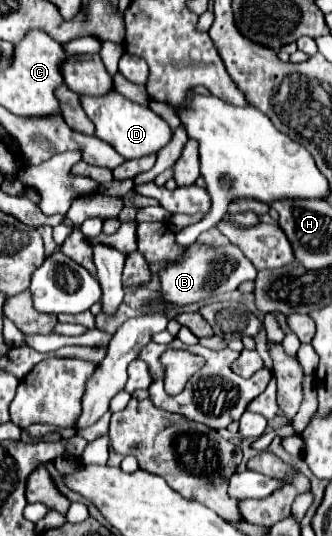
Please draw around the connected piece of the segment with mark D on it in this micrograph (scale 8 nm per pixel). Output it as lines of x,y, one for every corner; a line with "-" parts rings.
110,90
102,96
80,96
80,104
96,126
94,136
98,136
106,144
110,144
126,160
134,160
134,158
142,158
142,156
160,152
172,138
172,130
164,118
160,118
150,108
128,100
126,96
118,94
116,90

